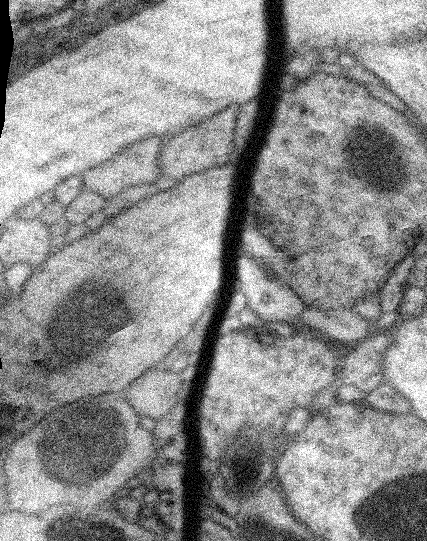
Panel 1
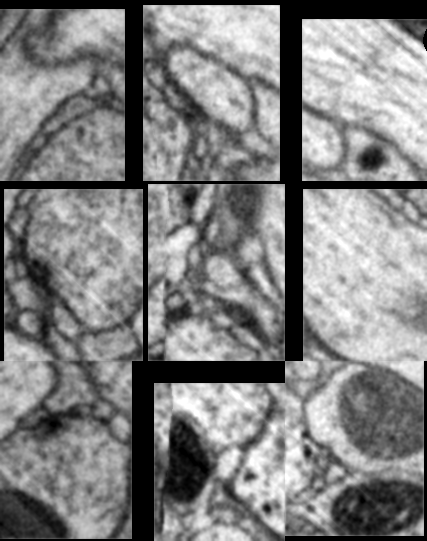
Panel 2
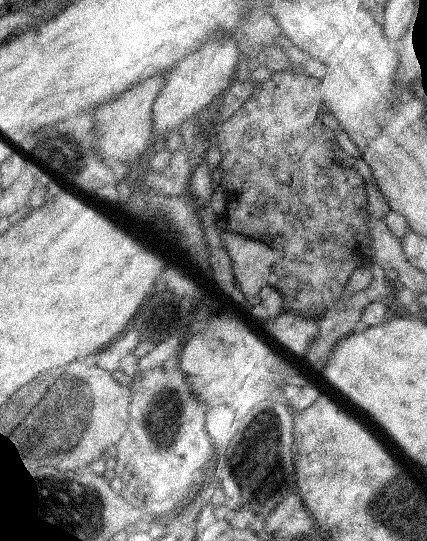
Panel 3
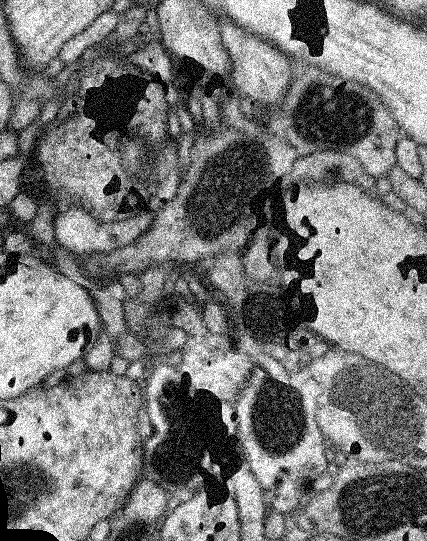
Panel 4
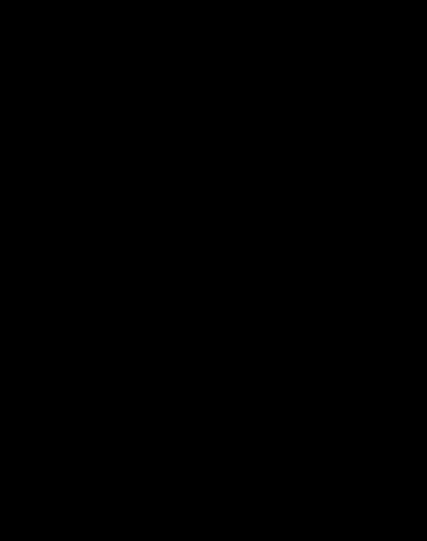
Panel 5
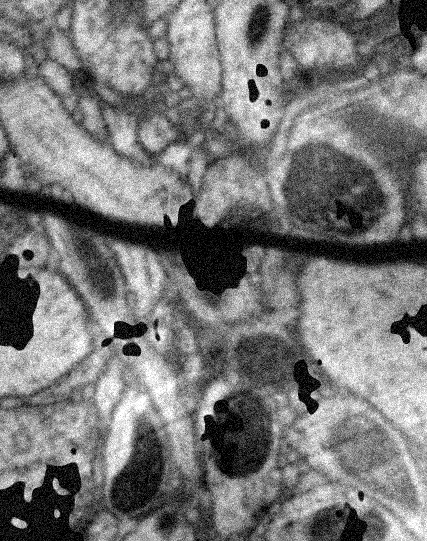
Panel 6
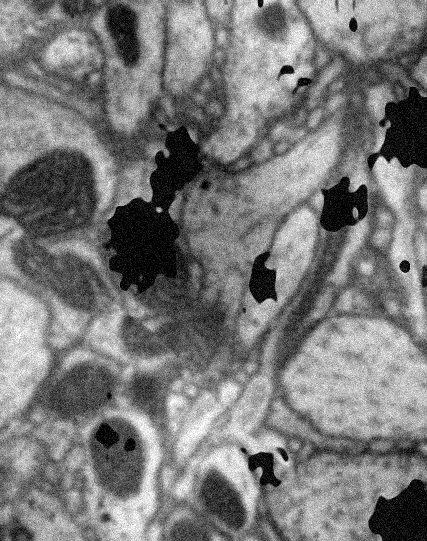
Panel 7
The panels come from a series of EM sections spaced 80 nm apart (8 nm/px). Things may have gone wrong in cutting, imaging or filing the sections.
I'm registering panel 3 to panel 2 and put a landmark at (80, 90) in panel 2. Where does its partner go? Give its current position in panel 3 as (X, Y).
(315, 50)

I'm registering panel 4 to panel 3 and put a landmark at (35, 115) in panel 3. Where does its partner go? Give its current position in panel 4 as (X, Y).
(359, 80)

